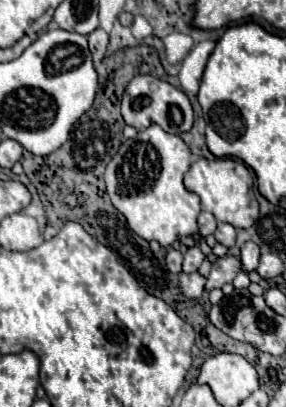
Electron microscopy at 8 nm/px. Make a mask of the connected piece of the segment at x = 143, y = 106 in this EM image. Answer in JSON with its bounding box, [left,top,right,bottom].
[122,74,194,134]

